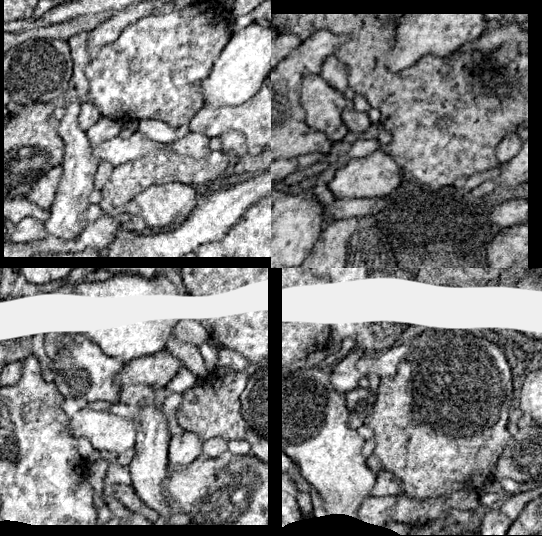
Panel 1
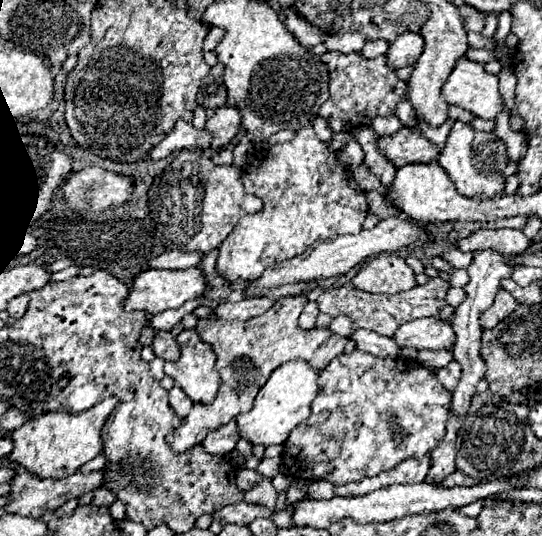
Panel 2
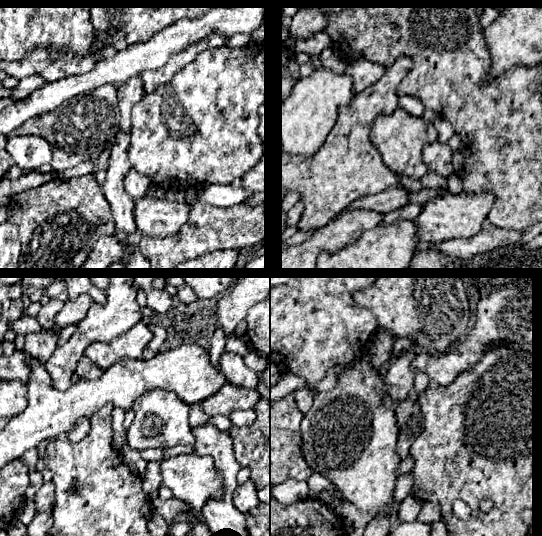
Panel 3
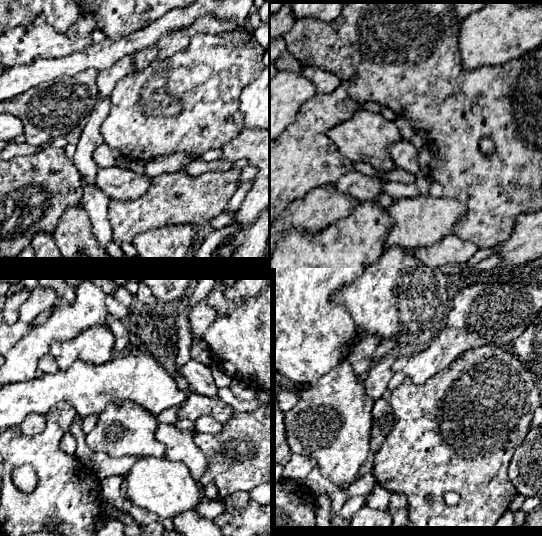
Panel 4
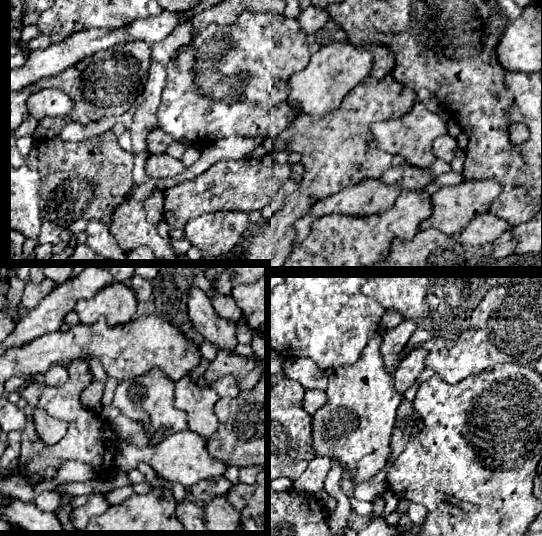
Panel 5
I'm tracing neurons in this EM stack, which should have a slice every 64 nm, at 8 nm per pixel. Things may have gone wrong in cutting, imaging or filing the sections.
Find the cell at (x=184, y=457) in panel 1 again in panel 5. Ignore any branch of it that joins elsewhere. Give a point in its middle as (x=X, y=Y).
(x=204, y=491)

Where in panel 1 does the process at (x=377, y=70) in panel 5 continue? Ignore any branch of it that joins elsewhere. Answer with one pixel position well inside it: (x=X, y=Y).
(x=276, y=51)

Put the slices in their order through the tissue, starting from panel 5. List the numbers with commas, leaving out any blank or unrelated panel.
5, 4, 3, 2, 1

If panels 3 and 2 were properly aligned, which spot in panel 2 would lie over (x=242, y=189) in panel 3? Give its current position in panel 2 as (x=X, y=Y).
(x=342, y=344)

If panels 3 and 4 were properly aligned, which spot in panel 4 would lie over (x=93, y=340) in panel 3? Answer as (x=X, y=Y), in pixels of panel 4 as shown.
(x=58, y=335)

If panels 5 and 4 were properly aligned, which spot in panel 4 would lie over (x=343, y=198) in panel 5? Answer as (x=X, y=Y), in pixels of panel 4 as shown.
(x=305, y=201)

